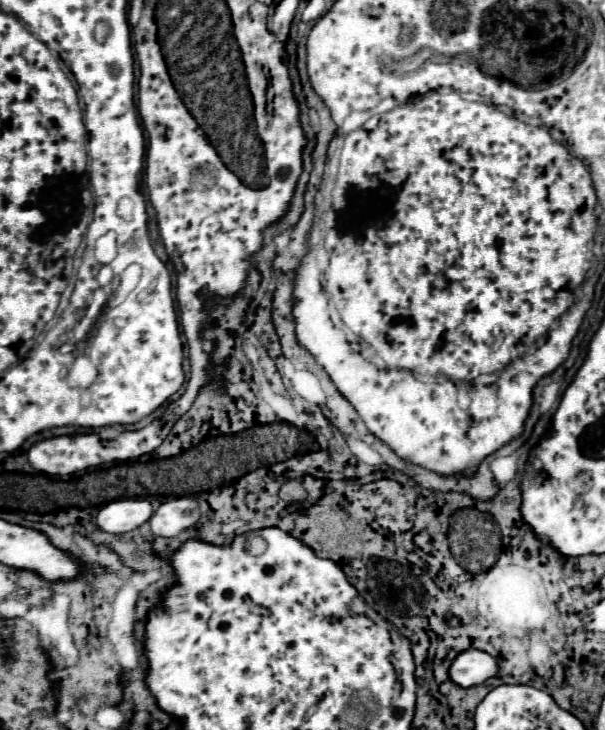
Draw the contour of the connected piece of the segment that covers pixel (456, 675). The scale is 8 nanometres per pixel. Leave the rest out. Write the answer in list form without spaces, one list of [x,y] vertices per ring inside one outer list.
[[[477,648],[459,652],[449,668],[449,678],[459,688],[481,686],[487,680],[495,678],[497,674],[499,674],[497,660],[491,654],[477,650]]]

